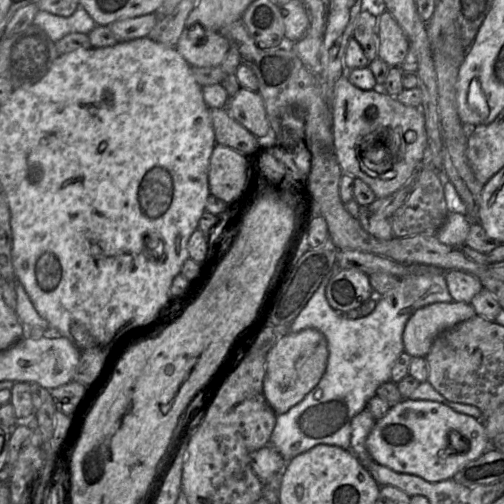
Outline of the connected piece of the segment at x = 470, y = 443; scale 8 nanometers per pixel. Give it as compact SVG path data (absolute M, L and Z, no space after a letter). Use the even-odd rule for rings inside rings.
M404 399L392 406L386 415L376 420L366 440L366 448L372 459L395 472L416 475L429 482L452 477L469 462L476 460L489 448L484 425L472 416L456 412L450 407L430 400Z

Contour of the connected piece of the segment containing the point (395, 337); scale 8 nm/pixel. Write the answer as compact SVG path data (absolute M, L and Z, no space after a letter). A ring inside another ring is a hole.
M329 273L321 282L306 306L289 325L290 332L299 332L313 328L324 334L328 346L327 366L319 383L286 413L276 417L276 424L271 433L270 444L285 459L290 461L297 455L306 452L319 444L328 444L351 450L351 420L366 408L368 401L376 395L377 388L391 381L391 372L395 361L404 351L403 331L409 318L420 308L433 303L450 303L453 298L448 291L444 274L415 274L399 278L399 285L378 297L378 302L367 316L349 319L344 313L334 310L326 298L326 287L331 279Z

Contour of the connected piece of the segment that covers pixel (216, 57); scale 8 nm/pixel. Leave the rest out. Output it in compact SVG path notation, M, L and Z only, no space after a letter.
M194 24L185 26L175 48L192 67L217 67L230 47L229 40L218 31Z

